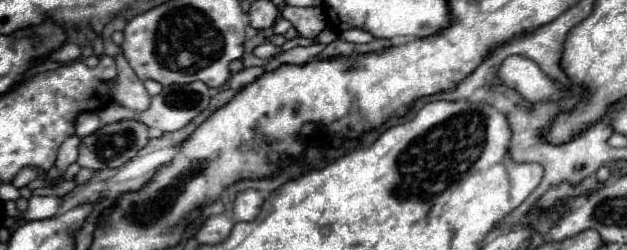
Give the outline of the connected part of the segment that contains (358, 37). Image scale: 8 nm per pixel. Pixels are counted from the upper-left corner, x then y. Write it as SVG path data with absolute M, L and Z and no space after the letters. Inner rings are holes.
M351 28L351 30L343 30L343 32L339 32L339 38L345 40L345 42L355 42L355 44L365 44L365 42L375 40L369 32L365 32L365 30L357 30L357 28Z

